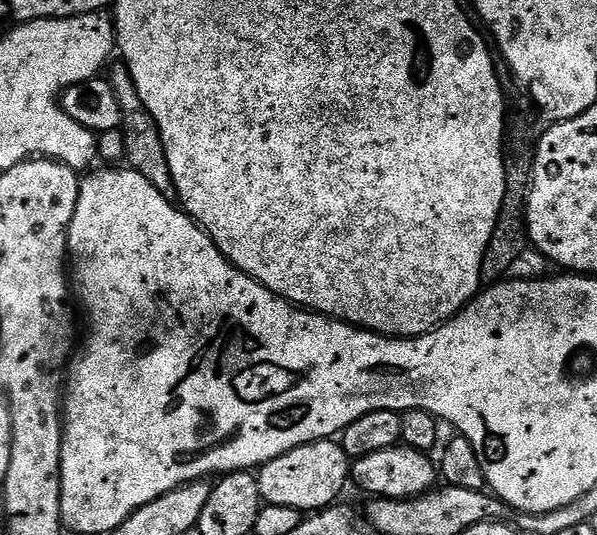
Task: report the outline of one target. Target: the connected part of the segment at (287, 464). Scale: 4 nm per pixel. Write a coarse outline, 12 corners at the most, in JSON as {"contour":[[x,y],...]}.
{"contour":[[338,441],[304,444],[262,465],[262,499],[316,512],[351,476]]}

